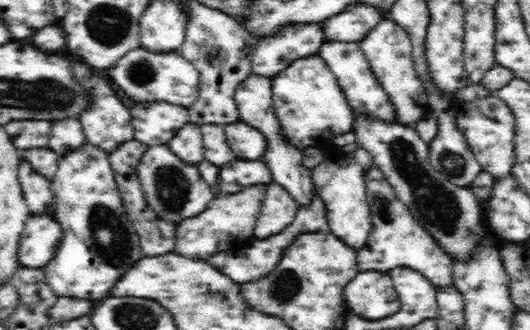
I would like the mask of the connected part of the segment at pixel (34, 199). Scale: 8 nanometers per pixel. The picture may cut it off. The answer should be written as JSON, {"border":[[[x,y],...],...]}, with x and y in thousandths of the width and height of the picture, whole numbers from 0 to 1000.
{"border":[[[38,494],[36,552],[42,555],[45,597],[53,597],[53,627],[60,627],[57,652],[96,648],[100,618],[96,545],[68,521],[60,500]]]}

